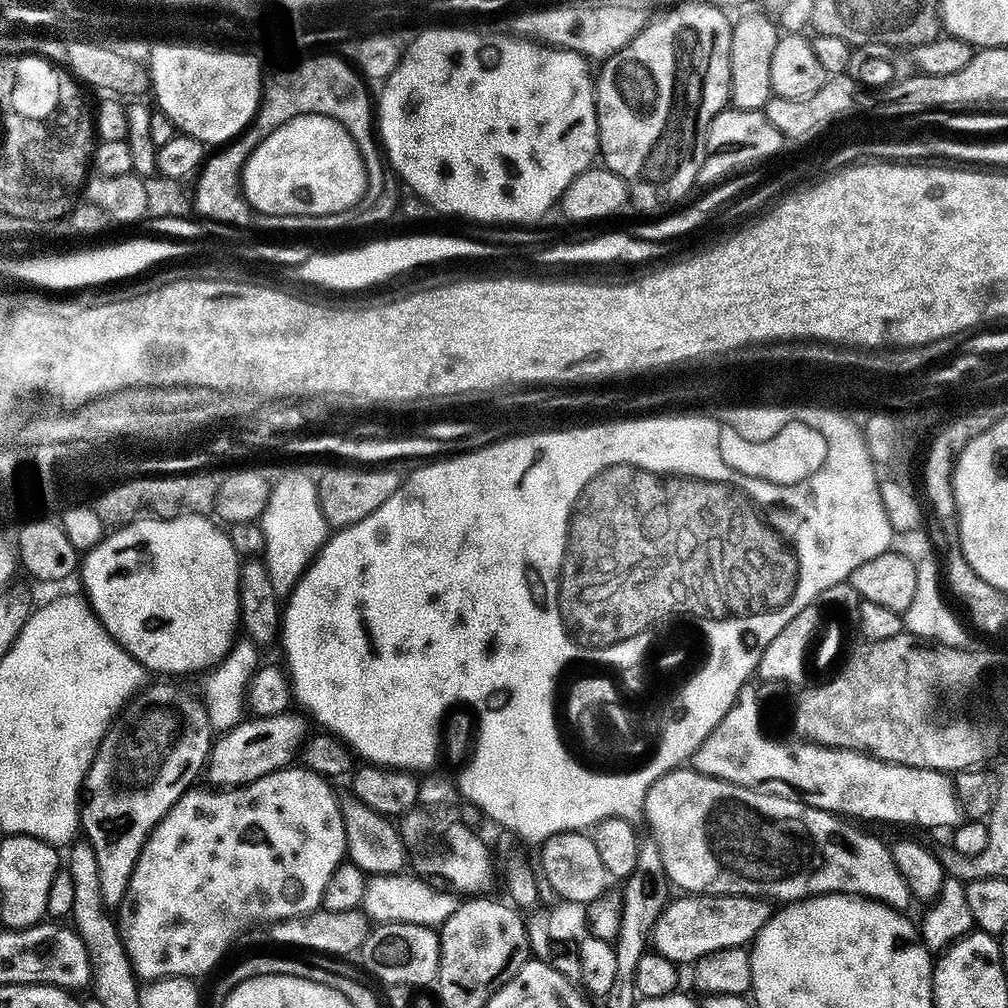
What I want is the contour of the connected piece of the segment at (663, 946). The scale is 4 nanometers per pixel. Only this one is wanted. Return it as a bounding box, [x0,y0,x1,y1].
[652,896,774,966]

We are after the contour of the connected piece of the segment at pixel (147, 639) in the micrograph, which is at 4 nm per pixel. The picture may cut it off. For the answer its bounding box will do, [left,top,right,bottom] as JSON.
[82,514,242,678]

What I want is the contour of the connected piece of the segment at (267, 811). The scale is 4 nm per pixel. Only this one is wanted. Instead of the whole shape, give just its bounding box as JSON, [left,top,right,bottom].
[118,766,348,982]

